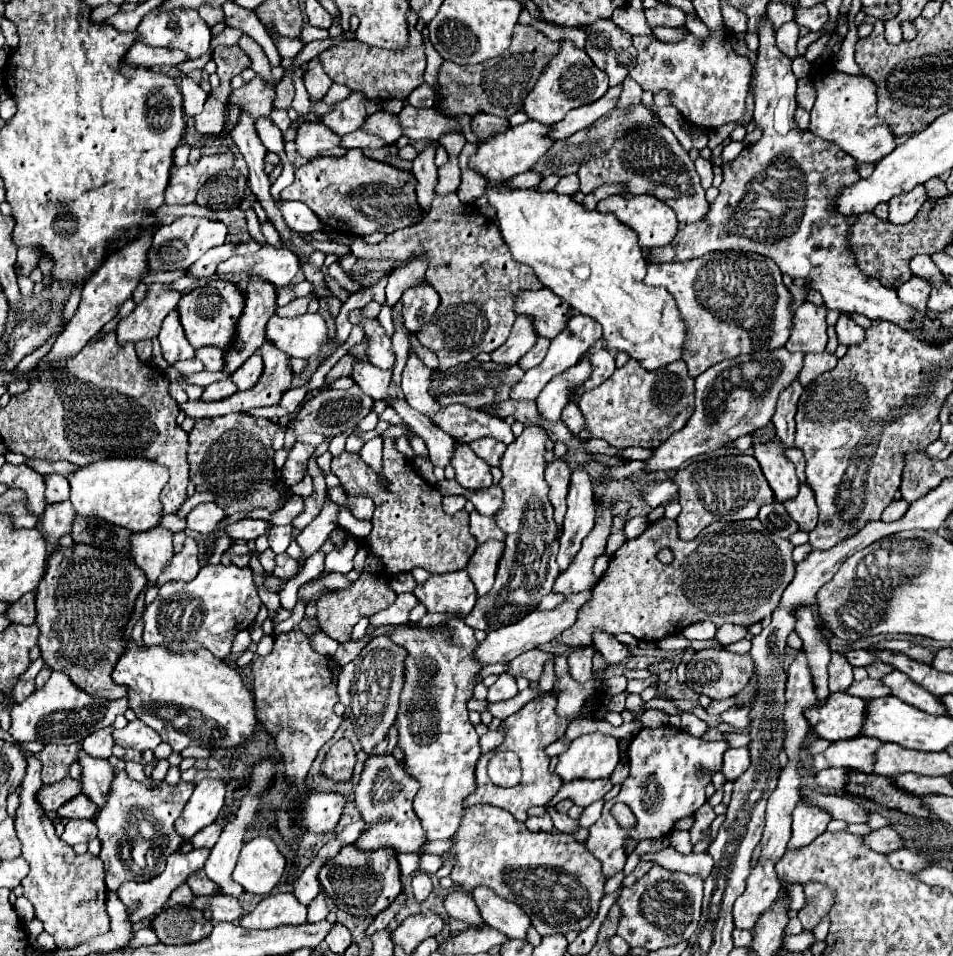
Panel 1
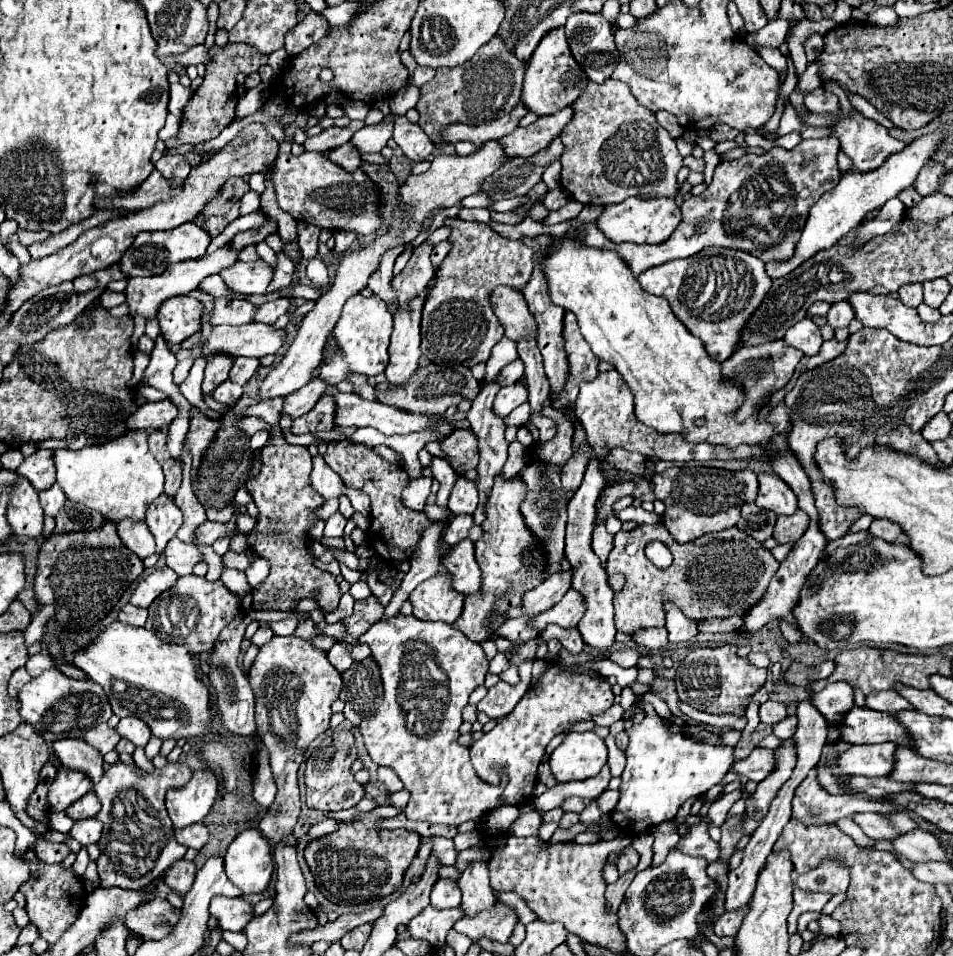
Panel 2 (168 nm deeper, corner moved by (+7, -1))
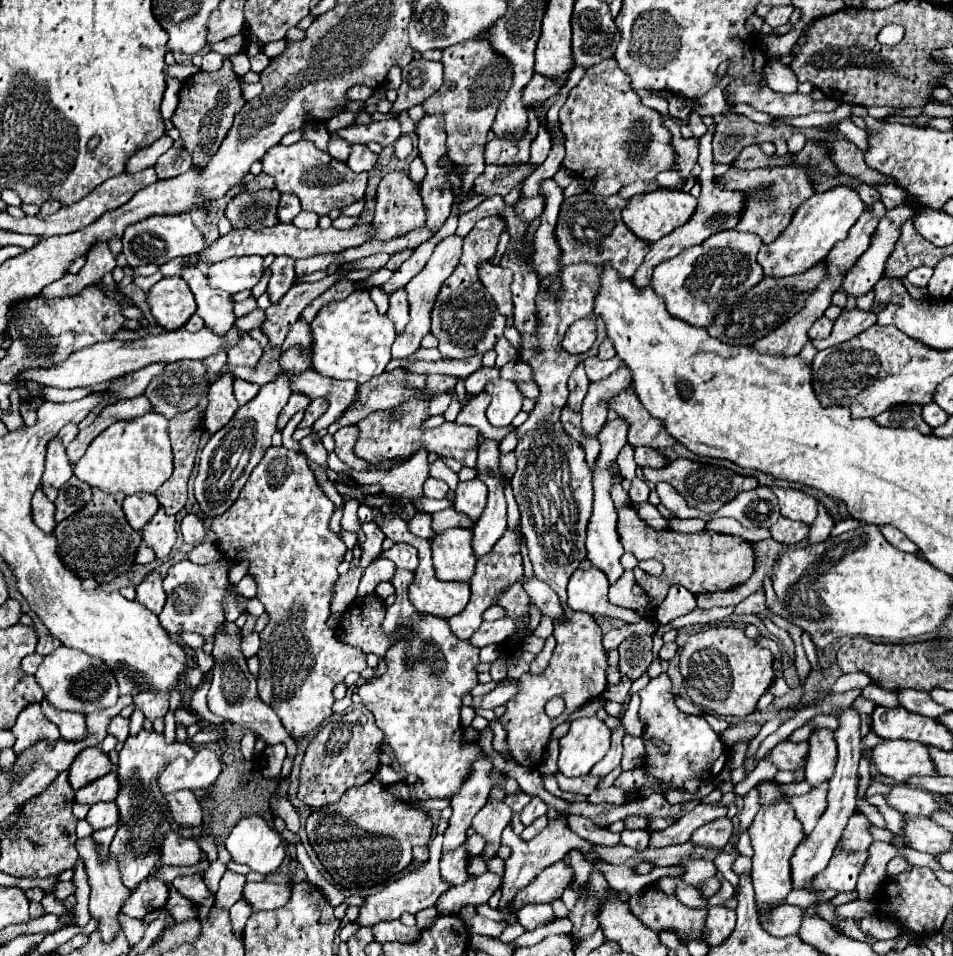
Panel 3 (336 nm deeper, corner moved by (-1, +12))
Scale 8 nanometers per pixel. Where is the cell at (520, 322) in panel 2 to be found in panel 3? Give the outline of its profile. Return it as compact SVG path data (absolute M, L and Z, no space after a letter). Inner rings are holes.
M482 261L482 265L478 265L478 279L486 287L486 291L494 297L498 311L502 315L510 315L514 309L510 293L510 283L512 283L510 269L492 265L490 261Z

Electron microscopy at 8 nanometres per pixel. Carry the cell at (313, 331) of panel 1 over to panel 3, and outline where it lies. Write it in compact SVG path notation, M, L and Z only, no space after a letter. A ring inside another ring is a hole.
M232 327L226 337L218 337L208 329L200 329L198 333L190 333L186 329L178 331L166 331L162 335L150 335L146 339L136 339L130 343L124 341L104 341L90 345L86 349L70 353L62 365L52 365L48 369L26 369L18 375L18 381L34 381L38 385L50 385L50 387L86 387L86 385L96 385L96 383L106 383L110 379L134 373L146 365L152 365L154 361L180 361L180 359L204 359L212 353L216 353L222 347L232 347L238 343L238 329Z

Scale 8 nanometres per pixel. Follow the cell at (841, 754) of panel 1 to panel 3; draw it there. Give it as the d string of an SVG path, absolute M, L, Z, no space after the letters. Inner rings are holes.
M884 741L870 751L870 759L886 777L906 783L910 777L936 777L934 763L930 761L928 747L916 741Z

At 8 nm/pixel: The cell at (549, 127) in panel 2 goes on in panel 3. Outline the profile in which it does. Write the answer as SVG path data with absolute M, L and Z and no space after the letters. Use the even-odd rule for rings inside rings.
M526 133L522 139L516 137L494 137L486 143L484 161L486 165L522 165L528 163L532 137Z

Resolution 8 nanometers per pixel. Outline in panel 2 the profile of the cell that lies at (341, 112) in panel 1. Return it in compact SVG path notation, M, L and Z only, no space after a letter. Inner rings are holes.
M352 120L348 126L340 128L340 126L330 126L326 130L322 130L318 136L314 136L312 140L304 142L304 150L316 150L316 152L326 152L332 148L338 148L346 142L350 142L350 138L354 136L354 132L358 132L360 128L364 128L364 120Z

